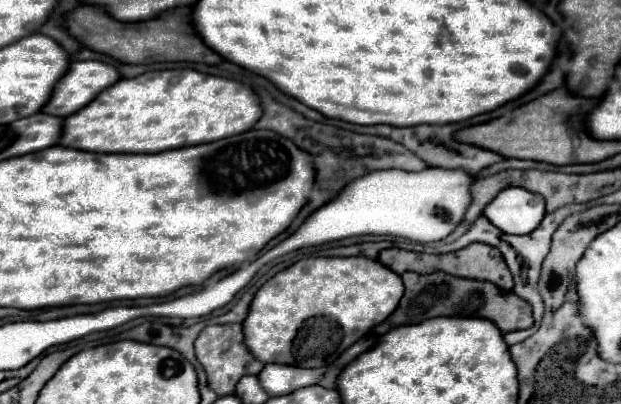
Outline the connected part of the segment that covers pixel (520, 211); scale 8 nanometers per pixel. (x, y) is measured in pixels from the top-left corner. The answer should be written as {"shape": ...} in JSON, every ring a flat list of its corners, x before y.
{"shape":[[504,189,504,193,484,209,484,215,500,231,522,235,540,225,546,215,546,205,538,193,526,189]]}

